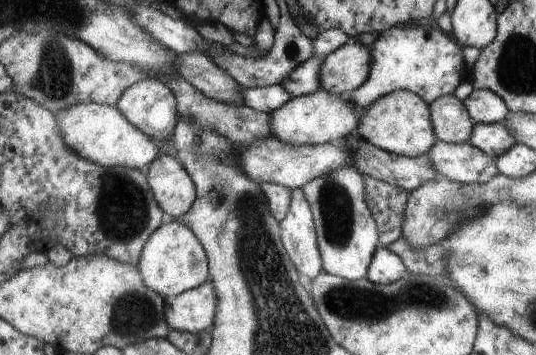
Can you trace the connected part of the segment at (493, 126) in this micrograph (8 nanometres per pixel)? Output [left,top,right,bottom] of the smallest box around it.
[467,122,516,157]

